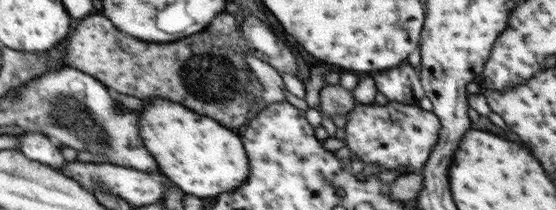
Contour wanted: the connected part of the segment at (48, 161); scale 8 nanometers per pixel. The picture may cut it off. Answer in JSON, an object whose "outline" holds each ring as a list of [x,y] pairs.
{"outline":[[[25,133],[20,136],[18,150],[22,151],[30,160],[36,160],[41,164],[50,165],[54,169],[68,164],[62,148],[42,133]]]}

